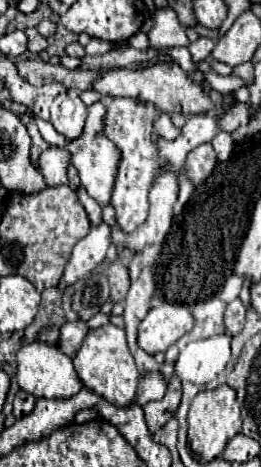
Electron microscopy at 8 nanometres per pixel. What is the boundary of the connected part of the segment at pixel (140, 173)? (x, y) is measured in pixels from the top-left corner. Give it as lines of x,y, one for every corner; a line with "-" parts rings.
115,97
107,105
103,135
111,139
121,151
121,161
119,161
117,175
115,175
111,205
117,213
117,223
125,233
135,231
147,219
149,189
155,183
155,177
161,171
161,167
167,165
167,161
159,155
159,147
157,147
155,121
159,119
159,115
161,111
155,105
147,105
131,97

